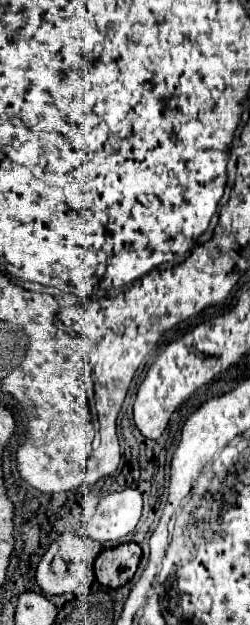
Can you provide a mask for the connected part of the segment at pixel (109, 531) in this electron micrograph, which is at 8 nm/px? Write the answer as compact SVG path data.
M127 488L101 496L97 510L89 522L89 536L101 544L117 544L125 540L141 518L141 492Z

